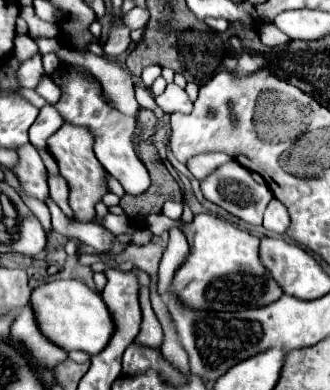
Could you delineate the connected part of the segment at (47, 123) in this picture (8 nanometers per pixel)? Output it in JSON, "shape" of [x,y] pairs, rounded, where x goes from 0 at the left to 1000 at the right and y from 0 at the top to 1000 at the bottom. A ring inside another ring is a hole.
{"shape":[[[142,267],[136,277],[124,277],[106,318],[88,328],[88,364],[100,374],[136,379],[142,374],[142,354],[161,349],[185,323],[191,323],[191,303],[167,287],[167,272]]]}

